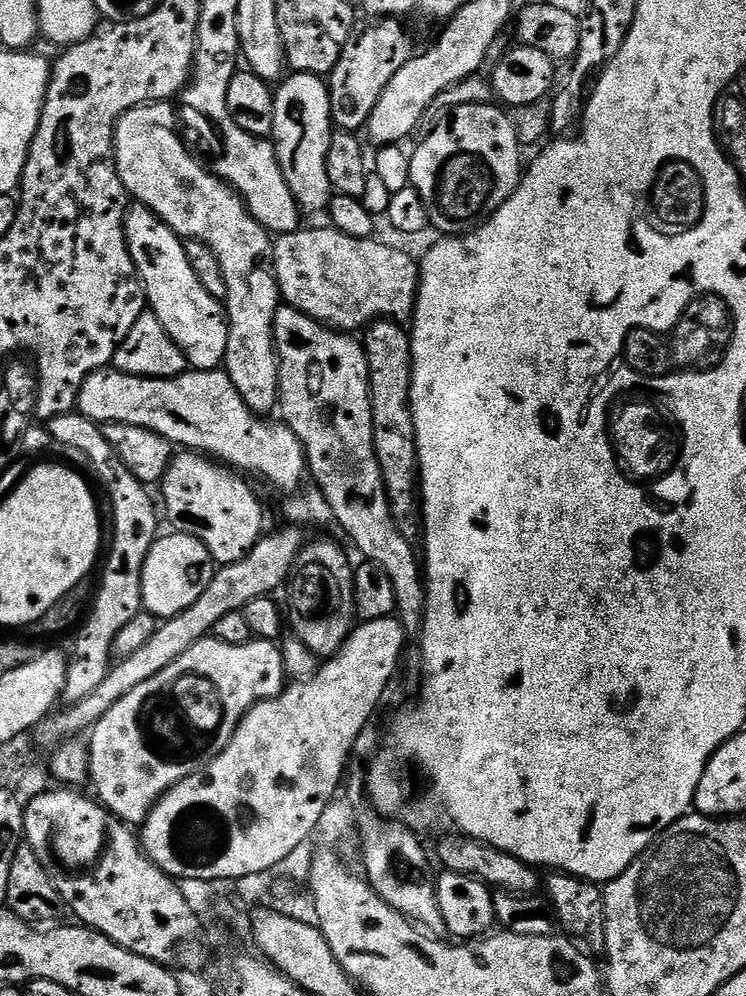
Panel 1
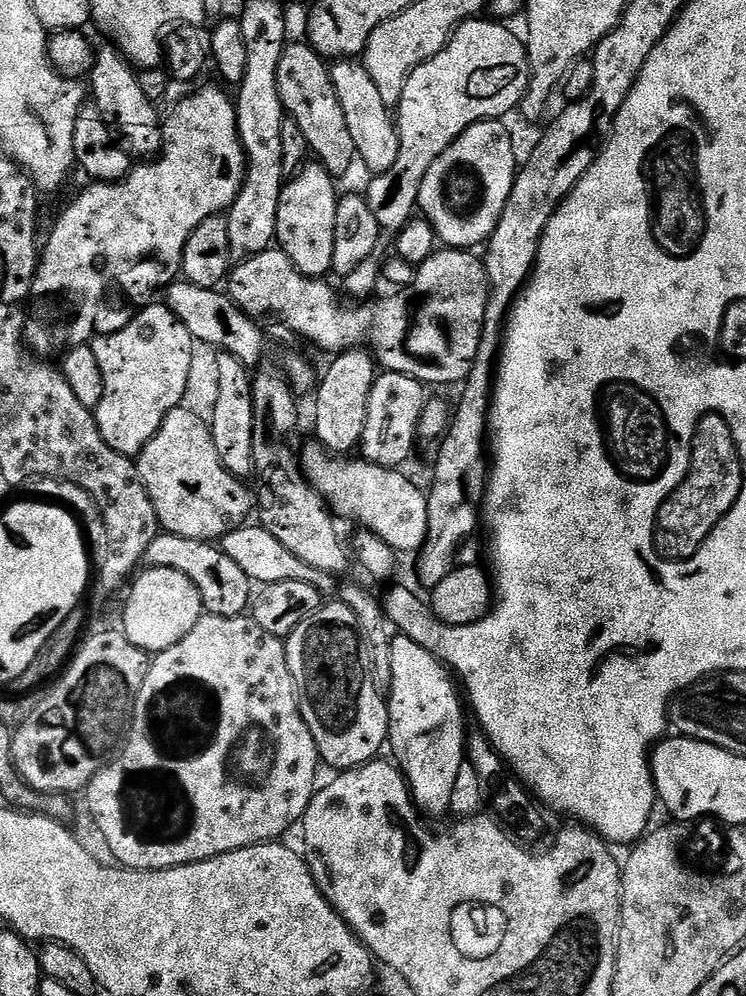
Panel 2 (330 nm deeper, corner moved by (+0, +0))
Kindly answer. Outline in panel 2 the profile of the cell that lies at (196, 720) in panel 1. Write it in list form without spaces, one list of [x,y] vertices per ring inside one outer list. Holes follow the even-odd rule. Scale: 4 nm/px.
[[[207,614],[200,617],[200,621],[174,646],[170,646],[164,652],[157,652],[151,657],[146,682],[142,682],[142,690],[136,699],[136,711],[132,713],[132,722],[128,729],[126,743],[122,751],[111,762],[104,765],[95,778],[88,783],[86,797],[88,796],[88,808],[92,811],[92,820],[96,823],[96,828],[100,831],[102,839],[108,843],[108,848],[112,851],[112,856],[117,865],[131,868],[137,872],[157,872],[163,868],[177,868],[183,864],[193,864],[209,860],[215,856],[221,856],[234,850],[249,848],[255,844],[267,844],[281,839],[280,836],[291,824],[299,825],[304,818],[304,811],[310,806],[313,796],[318,791],[316,784],[316,771],[322,768],[322,761],[314,734],[310,734],[310,726],[300,713],[300,703],[296,697],[296,683],[294,674],[290,674],[290,662],[286,658],[284,649],[285,641],[281,637],[270,634],[258,626],[258,622],[247,615],[235,616],[234,618],[222,618],[221,616],[209,616]],[[242,734],[252,740],[254,736],[266,736],[272,748],[280,750],[278,752],[278,762],[276,770],[272,774],[270,784],[266,784],[262,790],[248,790],[248,788],[226,788],[226,778],[224,778],[224,758],[228,746],[234,742],[234,738],[240,738]]]

